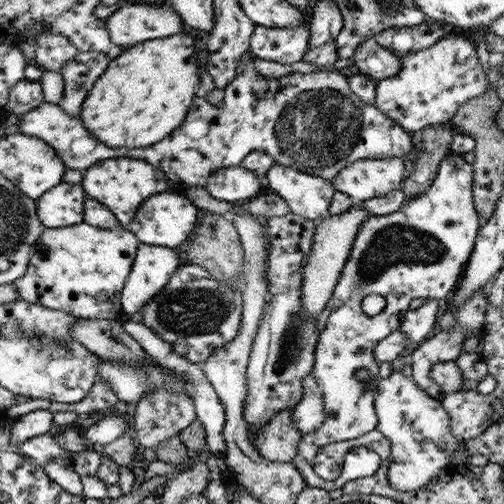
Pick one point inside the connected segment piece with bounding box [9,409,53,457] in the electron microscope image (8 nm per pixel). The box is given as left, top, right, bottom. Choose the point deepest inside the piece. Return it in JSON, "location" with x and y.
{"location":[39,422]}

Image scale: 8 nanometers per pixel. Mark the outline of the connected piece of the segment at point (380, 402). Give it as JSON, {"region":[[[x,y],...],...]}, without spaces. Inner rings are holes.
{"region":[[[394,371],[380,380],[375,400],[379,416],[376,429],[391,440],[387,475],[397,484],[400,492],[411,492],[425,486],[440,469],[446,467],[458,449],[458,438],[450,433],[450,418],[441,401],[423,392],[410,374]]]}

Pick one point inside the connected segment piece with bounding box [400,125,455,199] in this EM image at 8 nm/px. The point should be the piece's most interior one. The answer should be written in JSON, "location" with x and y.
{"location":[436,140]}

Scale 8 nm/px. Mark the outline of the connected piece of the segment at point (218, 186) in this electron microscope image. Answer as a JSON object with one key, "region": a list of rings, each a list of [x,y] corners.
{"region":[[[244,166],[220,167],[208,177],[206,190],[212,198],[239,204],[262,193],[258,174],[250,172]]]}

